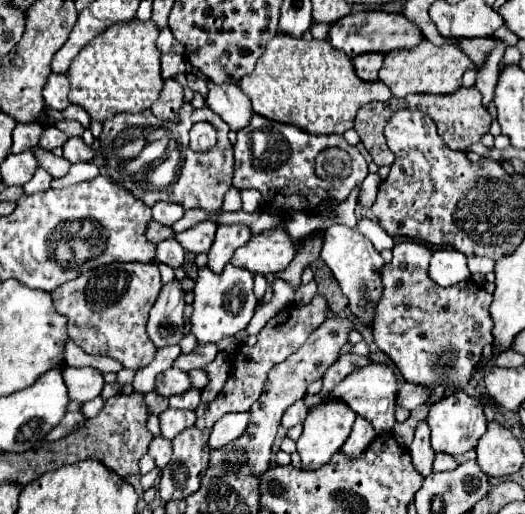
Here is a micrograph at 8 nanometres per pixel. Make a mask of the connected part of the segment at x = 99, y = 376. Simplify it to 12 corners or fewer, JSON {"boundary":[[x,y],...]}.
{"boundary":[[64,368],[72,400],[100,396],[104,374],[96,368]]}

